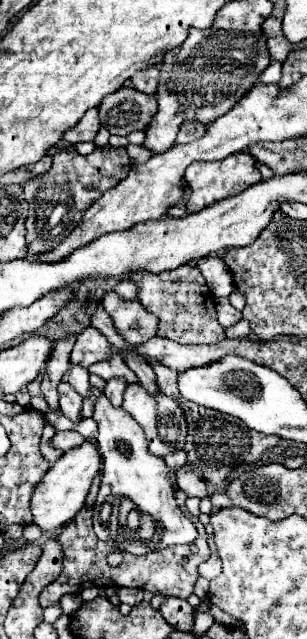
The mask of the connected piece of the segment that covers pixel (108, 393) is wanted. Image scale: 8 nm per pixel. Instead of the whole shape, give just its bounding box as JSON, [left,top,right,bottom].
[104,378,126,406]

